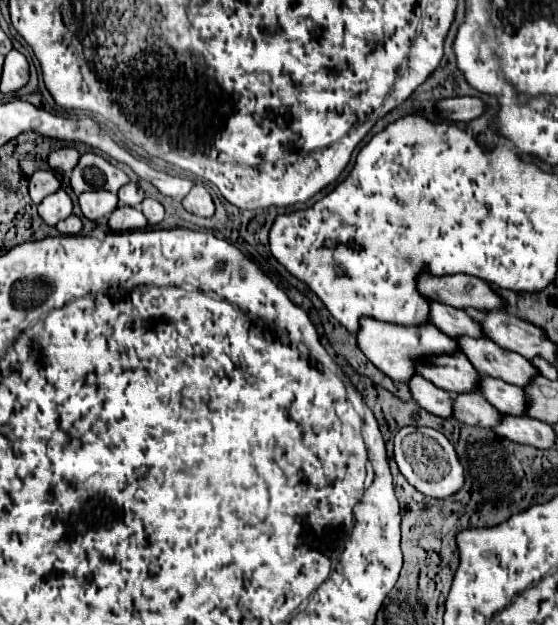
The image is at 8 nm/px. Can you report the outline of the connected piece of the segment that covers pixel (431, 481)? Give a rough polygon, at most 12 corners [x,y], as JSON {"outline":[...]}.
{"outline":[[402,427],[400,473],[420,493],[462,489],[462,463],[436,429]]}

